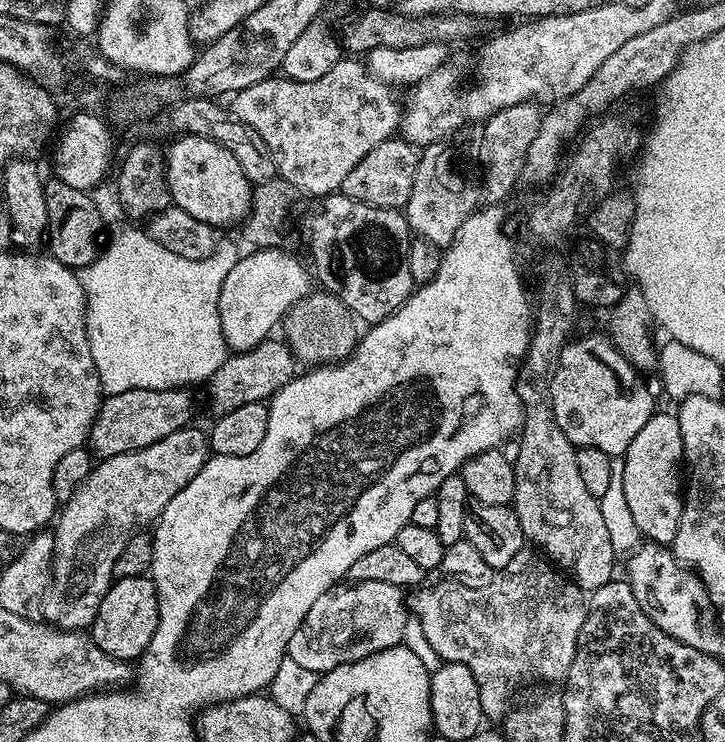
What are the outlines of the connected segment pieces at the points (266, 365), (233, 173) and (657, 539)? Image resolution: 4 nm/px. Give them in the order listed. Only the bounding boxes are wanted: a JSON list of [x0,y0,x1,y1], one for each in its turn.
[[206,339,298,413],[166,135,253,230],[622,411,686,546]]

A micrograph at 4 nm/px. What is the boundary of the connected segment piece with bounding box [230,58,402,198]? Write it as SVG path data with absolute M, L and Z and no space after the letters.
M342 58L336 65L328 71L327 74L322 74L322 78L314 78L314 82L302 82L301 80L290 80L283 74L277 74L258 82L254 86L246 86L246 90L235 93L231 97L232 108L231 115L235 116L245 124L249 130L257 132L262 138L262 142L267 146L269 152L278 157L278 176L282 179L288 179L294 186L301 188L303 193L310 193L315 198L323 198L329 194L335 193L337 190L343 189L344 179L346 174L350 174L350 170L354 170L354 166L358 166L358 162L362 162L362 158L366 158L366 154L370 154L370 150L374 150L374 146L378 146L382 142L393 139L397 135L398 129L402 124L402 100L395 96L393 85L383 84L377 77L368 71L367 63L360 64L356 58Z

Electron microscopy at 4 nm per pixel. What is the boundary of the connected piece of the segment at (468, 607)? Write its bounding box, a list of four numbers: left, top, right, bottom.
[410,551,588,721]

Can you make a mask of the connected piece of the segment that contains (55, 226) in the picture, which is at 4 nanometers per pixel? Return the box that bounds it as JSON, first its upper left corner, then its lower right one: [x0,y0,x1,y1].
[45,178,104,270]

